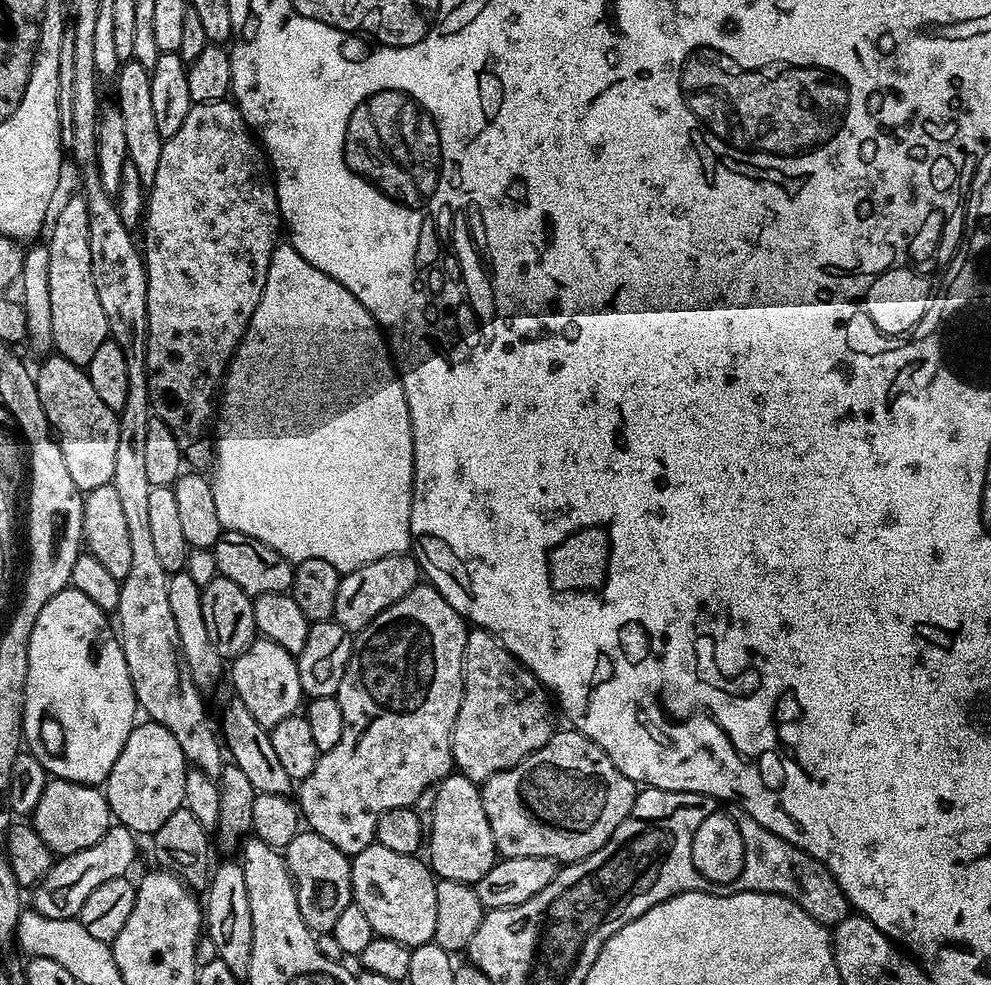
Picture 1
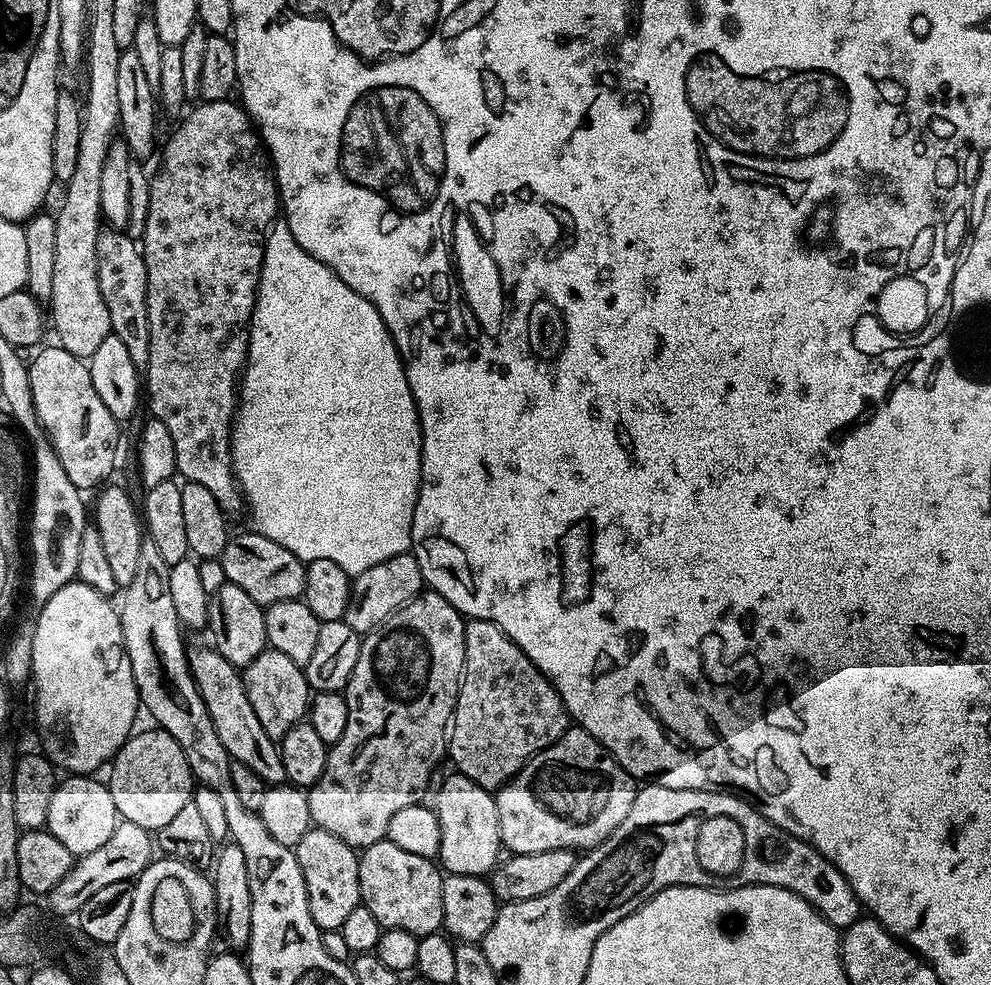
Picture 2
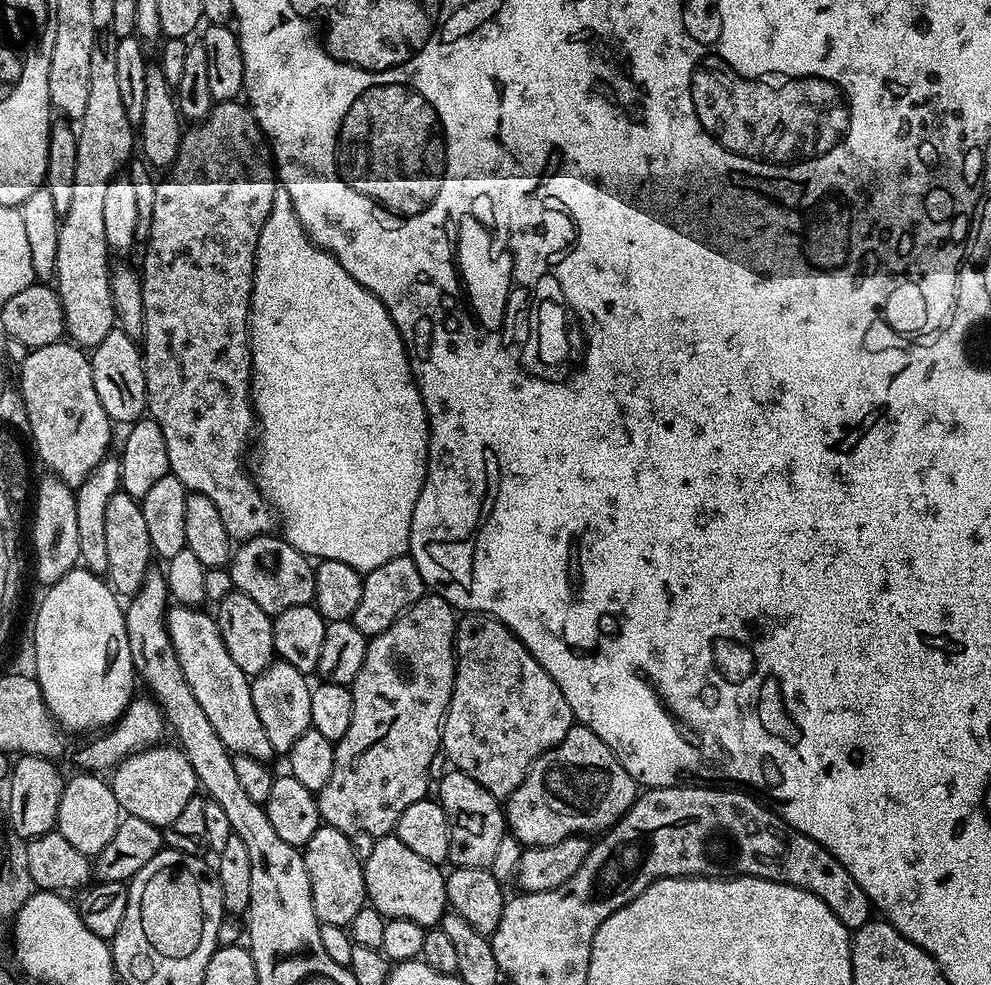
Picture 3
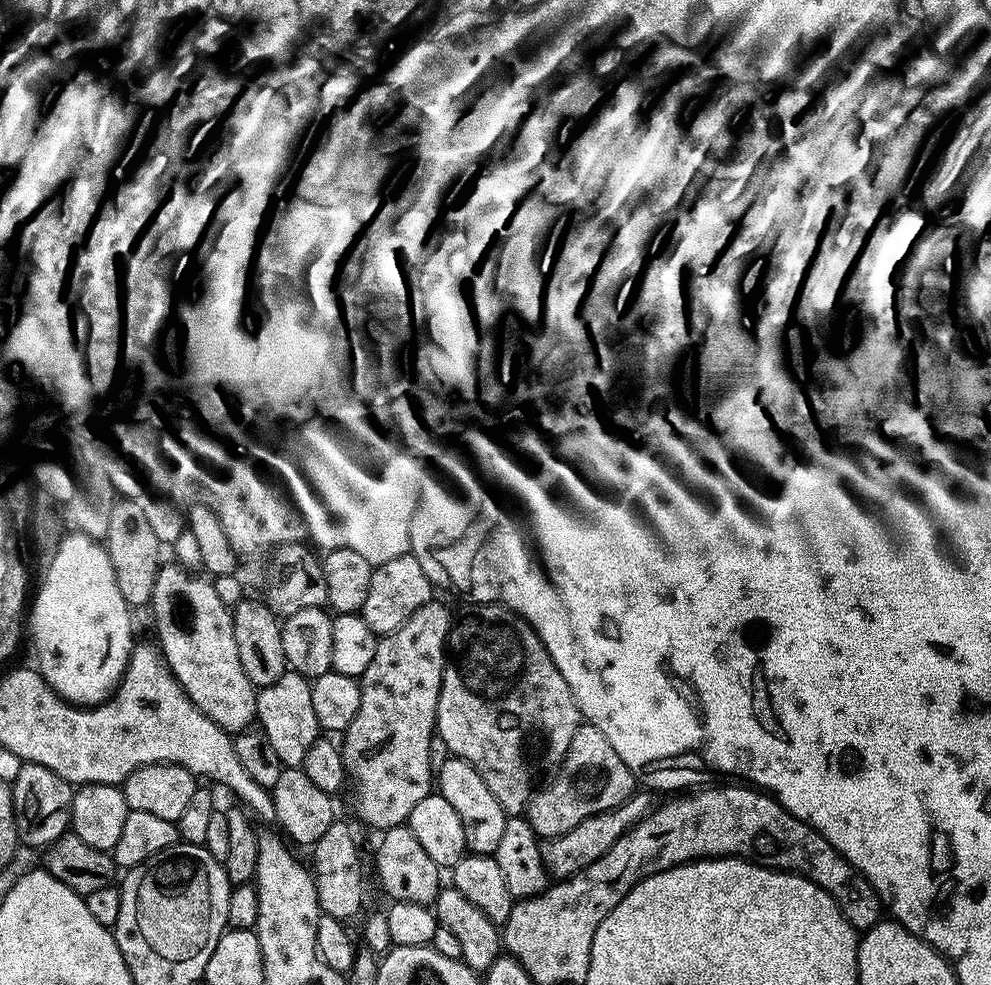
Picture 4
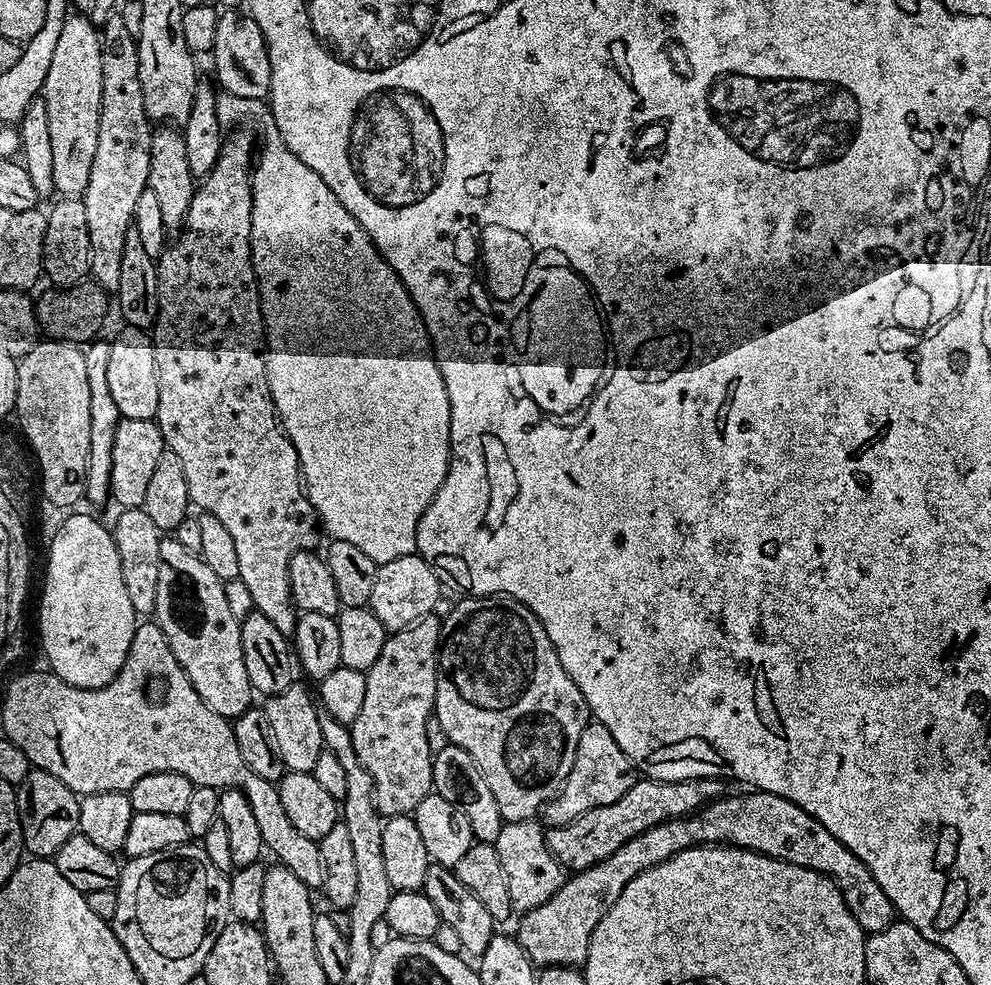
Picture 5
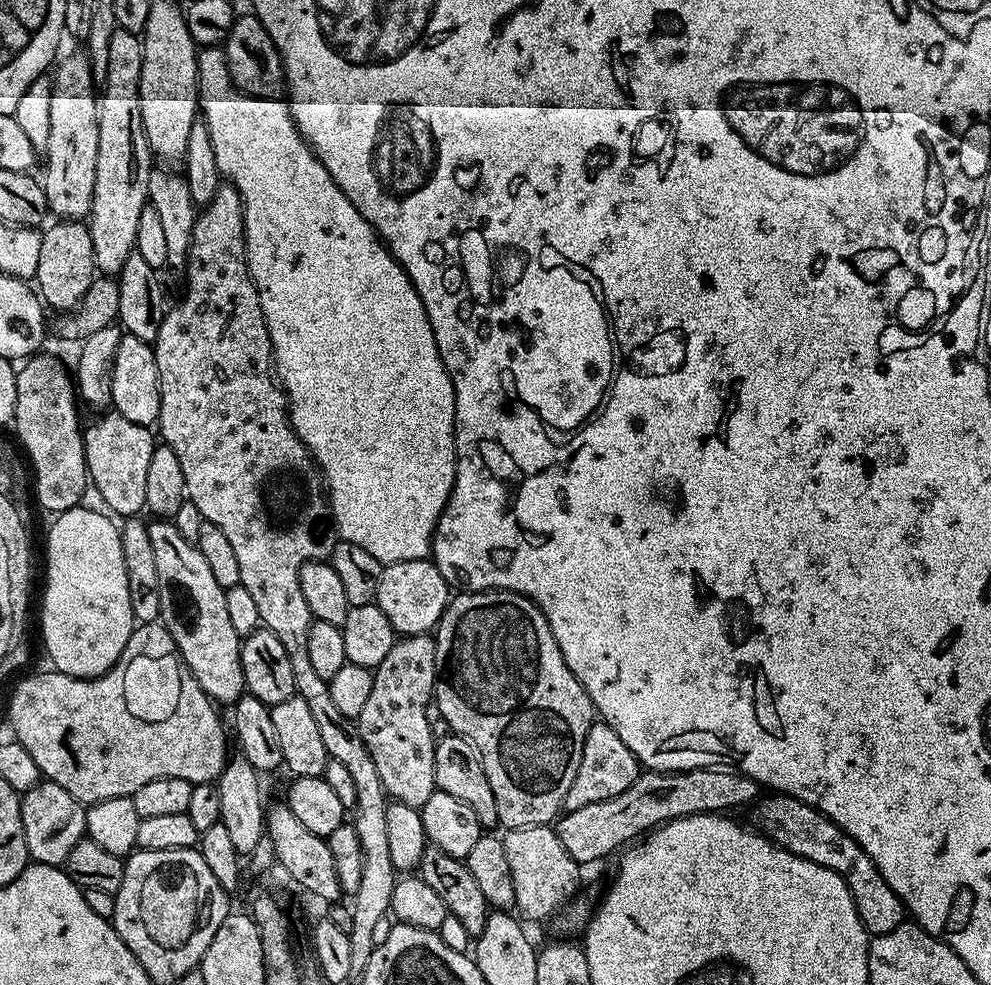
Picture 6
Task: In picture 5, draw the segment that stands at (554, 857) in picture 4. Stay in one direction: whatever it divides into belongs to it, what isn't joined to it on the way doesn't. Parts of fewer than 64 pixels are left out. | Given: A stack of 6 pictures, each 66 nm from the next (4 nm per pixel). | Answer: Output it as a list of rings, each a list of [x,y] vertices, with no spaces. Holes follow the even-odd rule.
[[[702,774],[697,780],[637,779],[636,784],[630,786],[630,790],[626,790],[626,794],[622,794],[622,798],[618,798],[618,802],[610,802],[610,806],[598,806],[594,810],[586,810],[586,814],[582,814],[570,822],[549,827],[546,832],[548,847],[563,869],[571,870],[573,873],[584,872],[590,866],[610,858],[610,854],[614,854],[614,850],[618,850],[638,834],[658,826],[663,820],[678,820],[682,816],[691,816],[701,806],[721,799],[726,792],[724,784],[723,779],[712,774],[709,776]]]

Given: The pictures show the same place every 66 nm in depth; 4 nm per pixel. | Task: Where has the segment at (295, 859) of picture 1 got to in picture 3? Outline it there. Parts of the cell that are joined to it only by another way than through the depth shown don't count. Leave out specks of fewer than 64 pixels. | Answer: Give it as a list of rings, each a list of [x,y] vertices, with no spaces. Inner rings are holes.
[[[321,826],[314,834],[314,838],[310,838],[310,842],[302,849],[306,862],[306,874],[310,874],[310,894],[314,902],[314,914],[320,919],[321,924],[339,928],[351,925],[354,914],[358,914],[358,910],[366,907],[362,856],[361,853],[356,853],[356,848],[352,844],[355,844],[353,837],[342,830]]]

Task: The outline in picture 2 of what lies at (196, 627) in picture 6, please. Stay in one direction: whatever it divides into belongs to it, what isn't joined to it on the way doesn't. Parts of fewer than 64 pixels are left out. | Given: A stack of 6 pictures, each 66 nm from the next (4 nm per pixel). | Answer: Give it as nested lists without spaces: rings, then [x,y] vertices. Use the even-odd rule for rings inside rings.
[[[211,646],[189,647],[188,665],[202,702],[206,702],[210,722],[214,722],[214,730],[218,730],[218,739],[222,746],[226,746],[228,755],[235,763],[250,766],[250,770],[254,770],[254,774],[258,774],[258,778],[262,778],[269,786],[285,783],[277,741],[272,740],[266,730],[262,730],[262,722],[258,722],[258,714],[254,714],[254,706],[250,706],[241,669],[226,662],[226,658],[222,658],[222,654],[218,654]]]

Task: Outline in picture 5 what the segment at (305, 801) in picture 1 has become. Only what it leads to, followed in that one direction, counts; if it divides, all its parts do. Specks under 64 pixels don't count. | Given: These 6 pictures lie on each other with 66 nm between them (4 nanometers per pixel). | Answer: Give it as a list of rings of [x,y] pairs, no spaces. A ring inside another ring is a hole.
[[[435,615],[389,635],[378,662],[366,673],[366,699],[351,724],[352,741],[360,760],[370,770],[381,817],[415,813],[418,802],[433,791],[434,751],[426,740],[426,722],[436,707],[436,669],[442,628]]]

